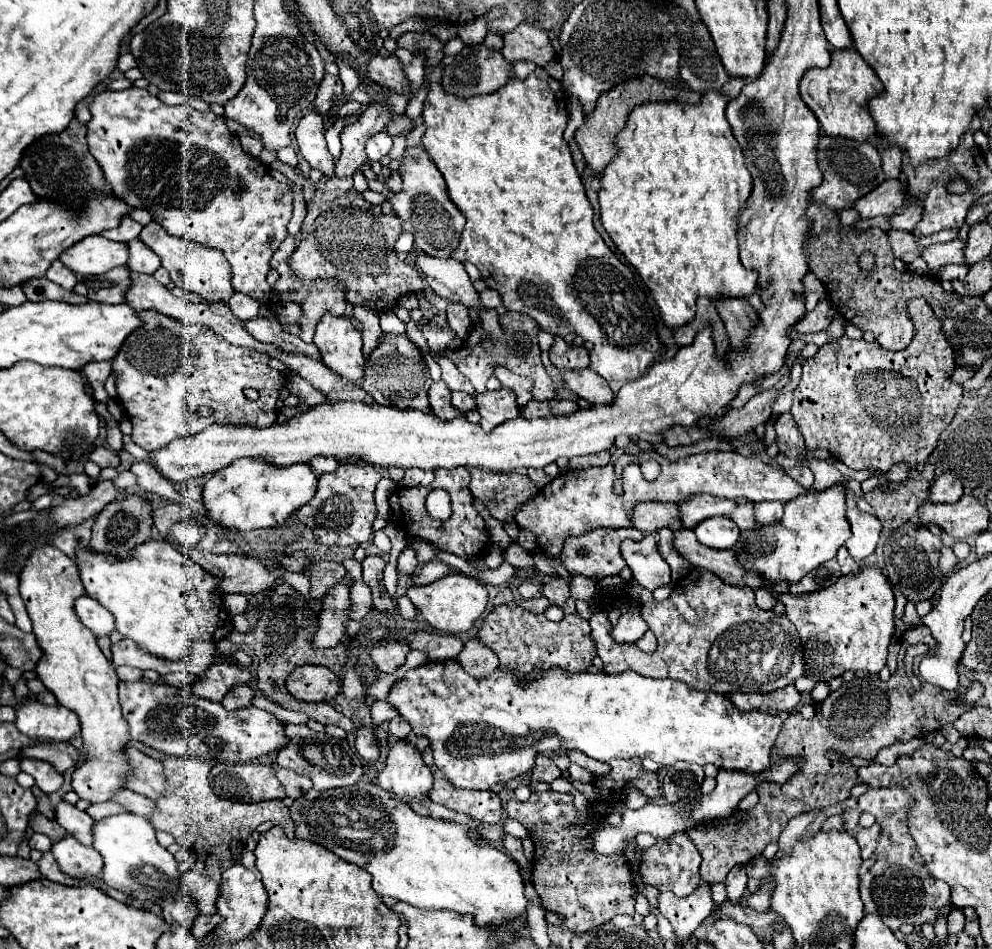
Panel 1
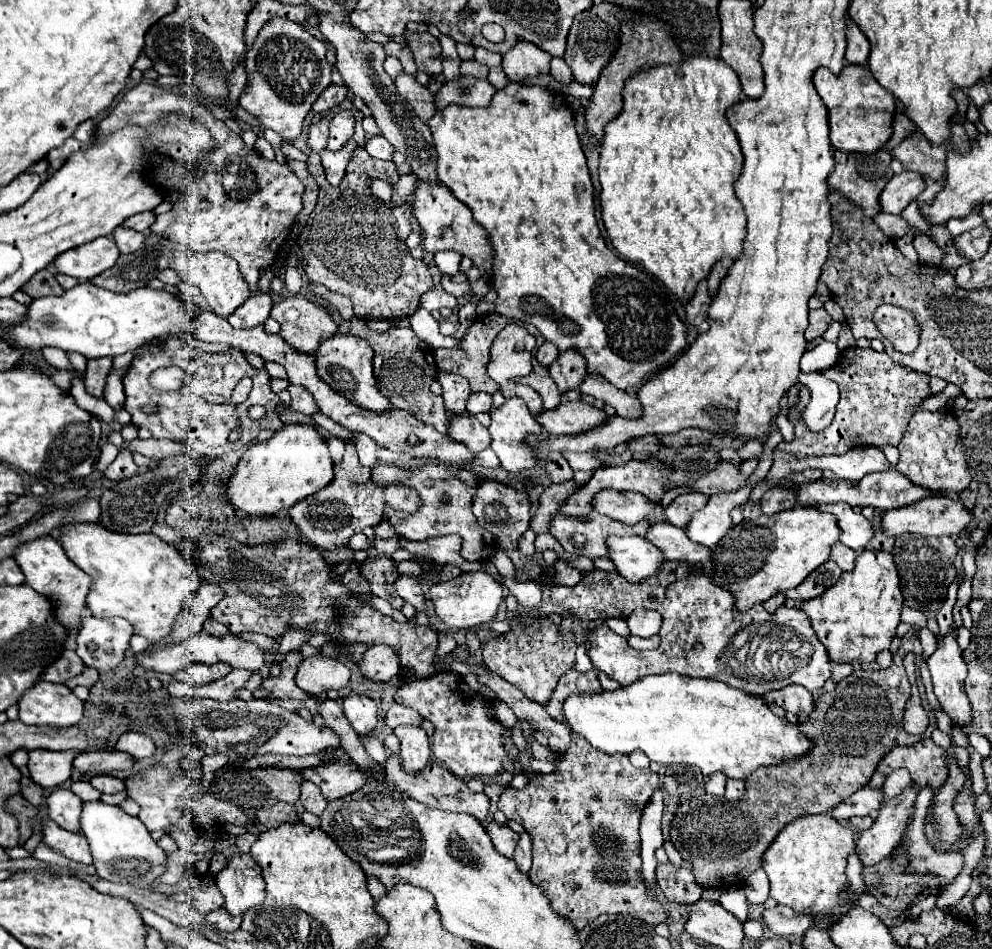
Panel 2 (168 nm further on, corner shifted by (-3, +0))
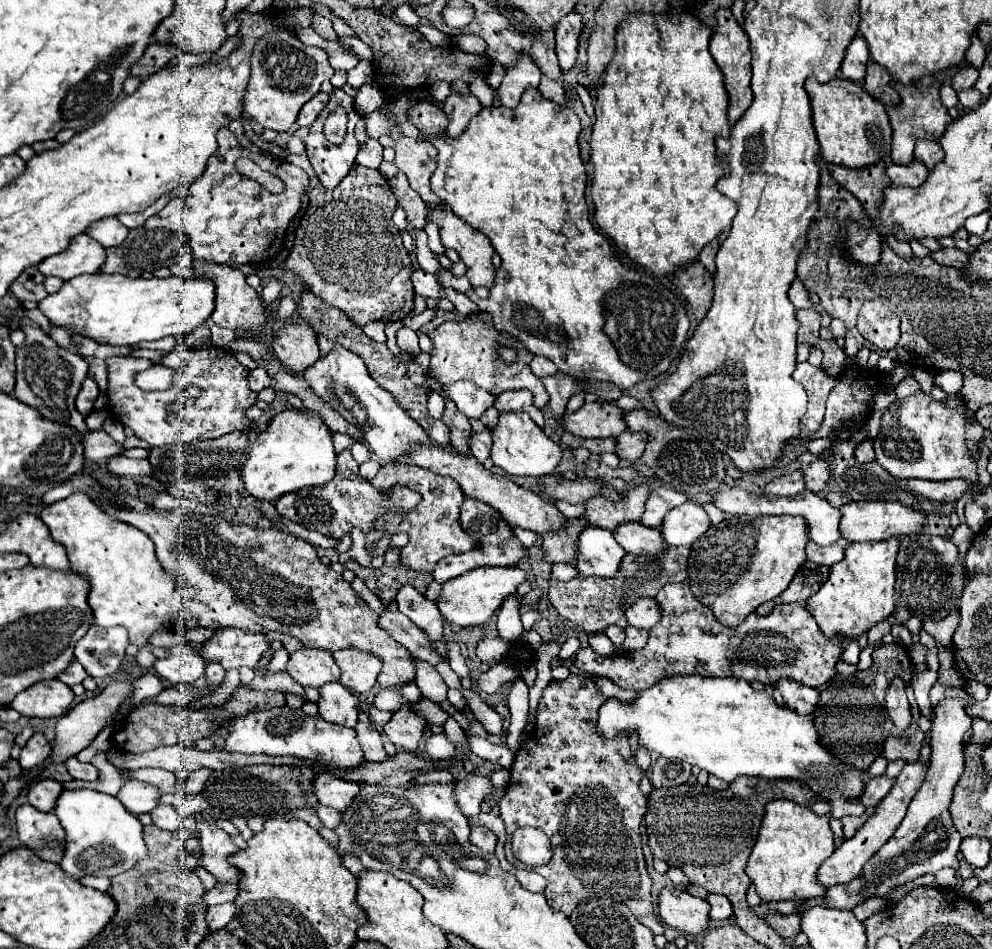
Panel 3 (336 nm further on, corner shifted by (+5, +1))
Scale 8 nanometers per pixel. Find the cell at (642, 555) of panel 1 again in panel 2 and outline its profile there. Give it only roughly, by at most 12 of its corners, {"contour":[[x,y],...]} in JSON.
{"contour":[[606,537],[608,559],[628,581],[652,577],[662,559],[644,537]]}

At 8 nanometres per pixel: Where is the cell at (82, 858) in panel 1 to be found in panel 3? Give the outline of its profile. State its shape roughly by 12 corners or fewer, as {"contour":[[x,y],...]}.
{"contour":[[16,810],[20,842],[62,862],[66,832],[54,814]]}

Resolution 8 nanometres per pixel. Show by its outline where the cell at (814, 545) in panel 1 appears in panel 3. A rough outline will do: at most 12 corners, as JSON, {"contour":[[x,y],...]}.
{"contour":[[802,516],[710,526],[690,590],[736,628],[806,562]]}

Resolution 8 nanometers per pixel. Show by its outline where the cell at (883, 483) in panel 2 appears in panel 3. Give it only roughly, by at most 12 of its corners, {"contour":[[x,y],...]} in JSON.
{"contour":[[904,480],[914,496],[956,502],[970,484],[964,480]]}

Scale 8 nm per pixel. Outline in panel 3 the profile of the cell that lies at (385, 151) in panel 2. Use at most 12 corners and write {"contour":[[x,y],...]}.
{"contour":[[368,138],[360,144],[356,164],[378,168],[382,144]]}

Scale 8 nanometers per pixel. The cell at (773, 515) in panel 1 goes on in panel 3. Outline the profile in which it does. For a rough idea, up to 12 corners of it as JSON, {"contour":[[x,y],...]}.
{"contour":[[802,470],[778,476],[764,494],[796,496],[804,490]]}

